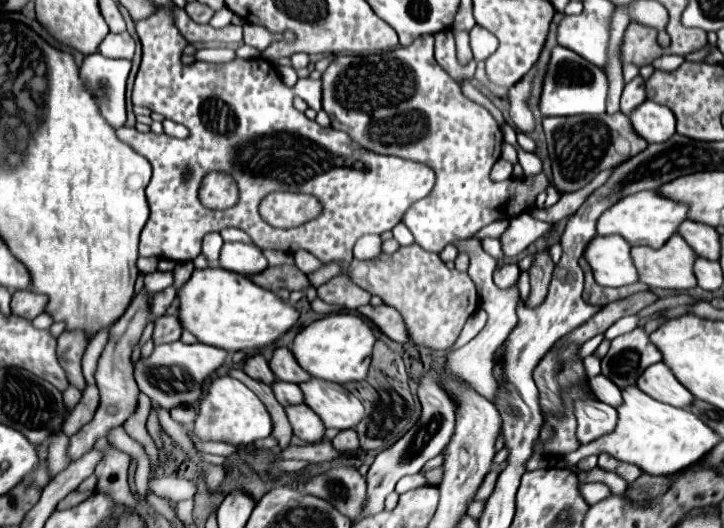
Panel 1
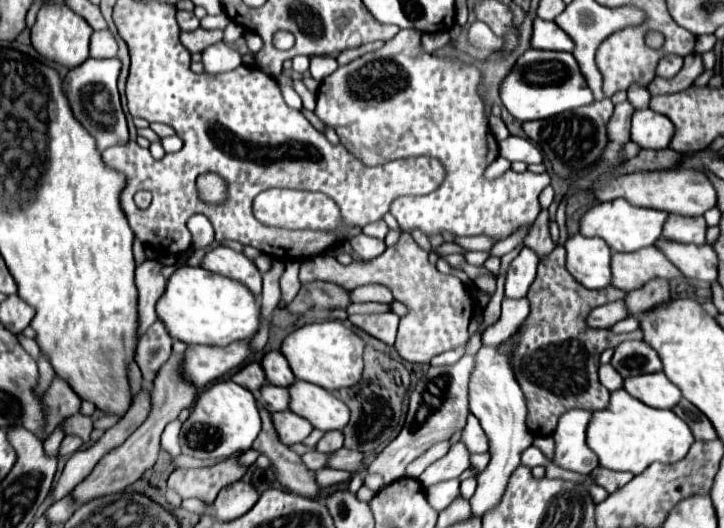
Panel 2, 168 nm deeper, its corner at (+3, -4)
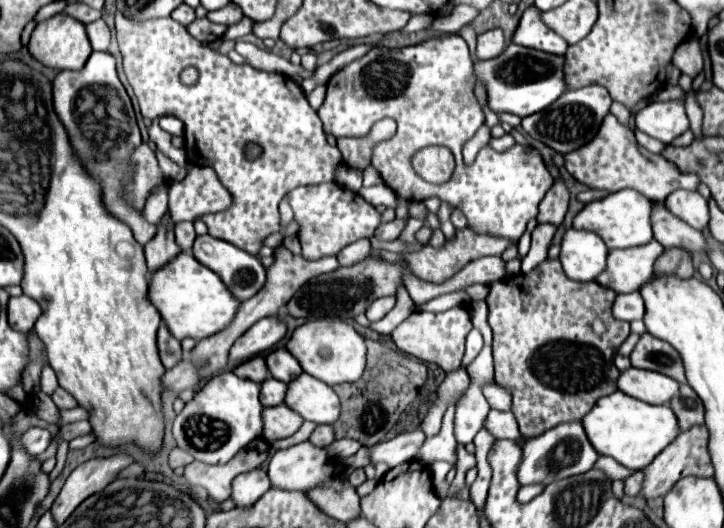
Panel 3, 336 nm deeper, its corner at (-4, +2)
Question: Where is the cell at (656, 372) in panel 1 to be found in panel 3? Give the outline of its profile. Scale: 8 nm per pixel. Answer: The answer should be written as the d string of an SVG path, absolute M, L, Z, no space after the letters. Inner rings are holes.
M628 368L620 372L618 390L650 404L668 404L672 396L678 392L680 384L664 374L656 374L652 370Z

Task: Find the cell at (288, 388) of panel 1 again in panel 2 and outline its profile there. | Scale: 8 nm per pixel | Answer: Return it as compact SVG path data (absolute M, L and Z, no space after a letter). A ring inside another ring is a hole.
M265 384L261 388L261 398L259 404L263 404L267 410L271 412L279 412L279 410L287 410L289 408L289 390L281 388L281 386L273 386L273 384Z

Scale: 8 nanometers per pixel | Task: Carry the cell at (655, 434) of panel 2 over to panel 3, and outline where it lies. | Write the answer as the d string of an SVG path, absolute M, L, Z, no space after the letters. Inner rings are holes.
M622 392L600 398L580 422L600 456L610 456L630 470L644 470L680 432L678 420L668 404L652 406Z

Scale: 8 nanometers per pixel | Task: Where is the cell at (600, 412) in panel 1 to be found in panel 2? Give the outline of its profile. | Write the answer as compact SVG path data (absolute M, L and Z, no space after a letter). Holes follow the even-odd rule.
M573 408L559 418L559 426L553 432L555 440L555 464L579 474L590 474L598 466L598 458L585 444L587 422L591 422L593 412Z

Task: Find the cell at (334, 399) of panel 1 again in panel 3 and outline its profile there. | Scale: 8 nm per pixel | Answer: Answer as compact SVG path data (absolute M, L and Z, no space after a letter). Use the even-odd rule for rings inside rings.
M304 372L288 384L284 404L314 424L334 424L340 416L340 400L336 392Z

